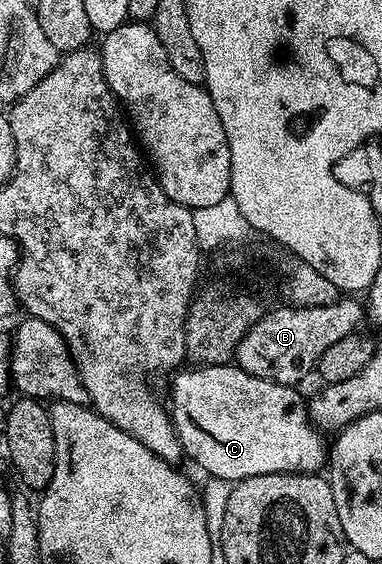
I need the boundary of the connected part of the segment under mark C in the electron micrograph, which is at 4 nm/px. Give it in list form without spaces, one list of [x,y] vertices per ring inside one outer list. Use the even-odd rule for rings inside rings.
[[[191,365],[180,370],[172,379],[175,380],[171,383],[169,410],[184,456],[192,459],[201,470],[208,471],[206,474],[210,478],[238,481],[282,471],[315,473],[322,463],[324,466],[329,455],[328,448],[323,448],[324,436],[311,422],[308,404],[298,395],[295,387],[258,379],[234,365]]]

